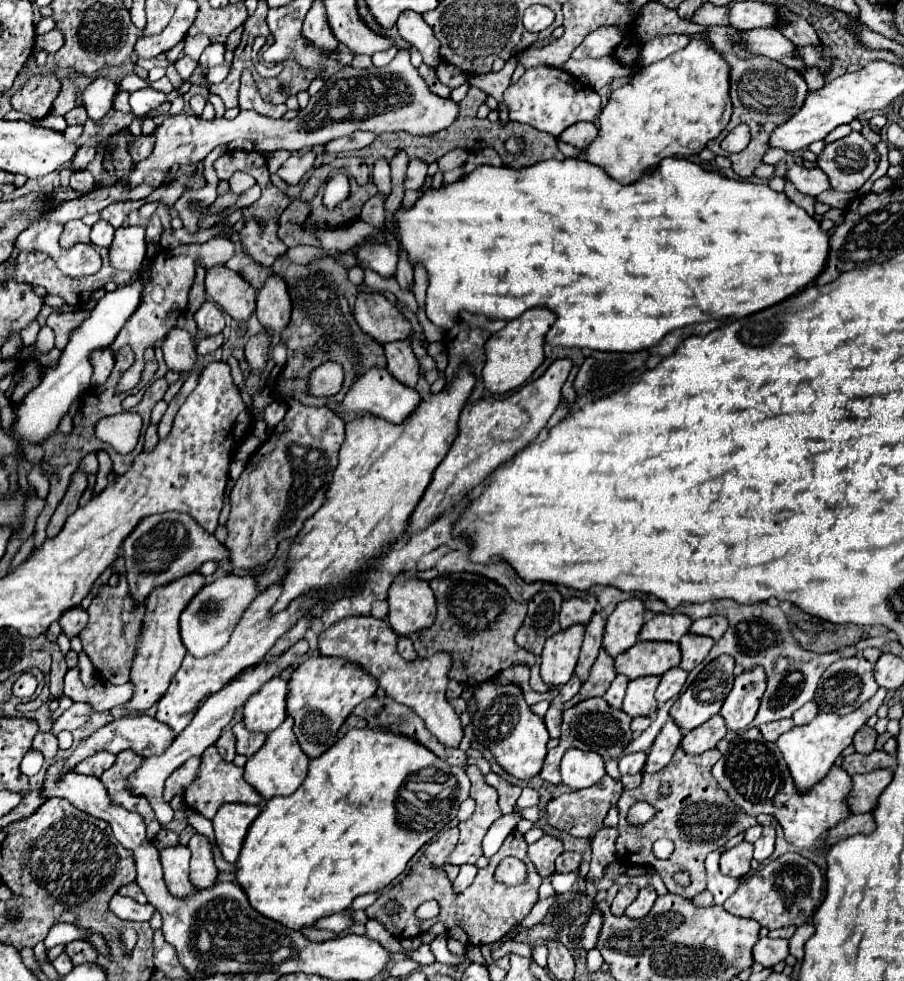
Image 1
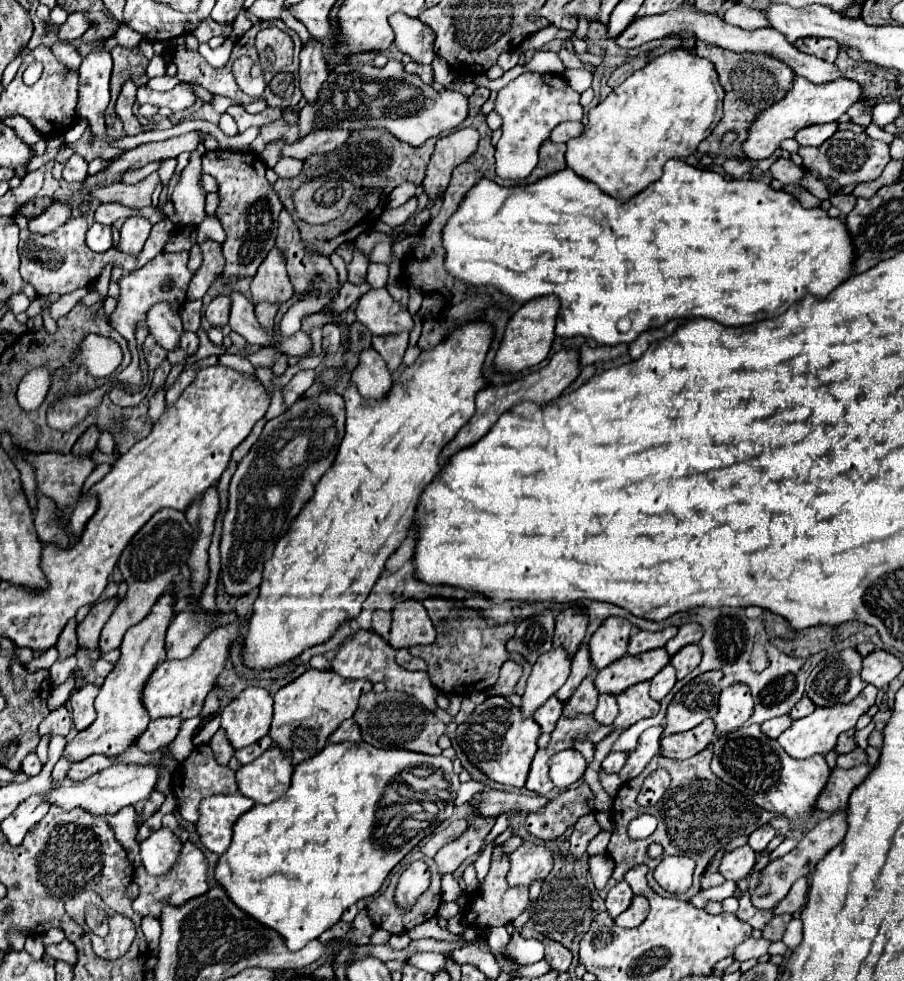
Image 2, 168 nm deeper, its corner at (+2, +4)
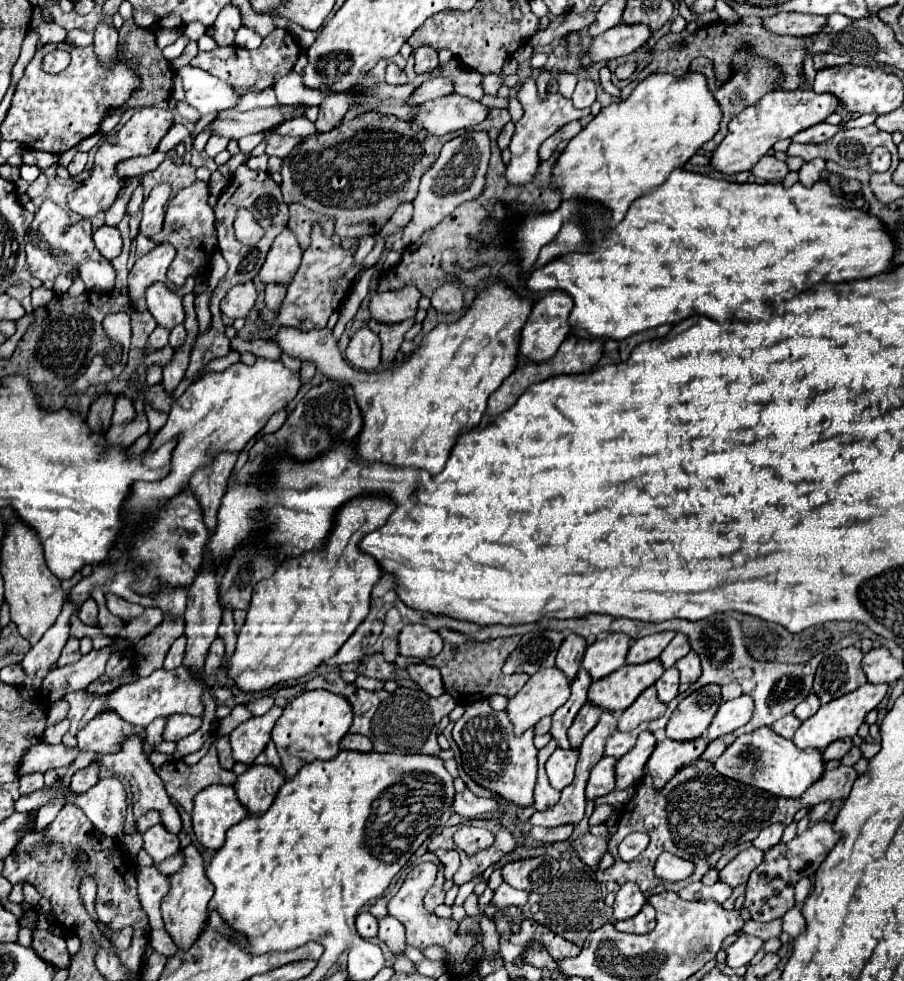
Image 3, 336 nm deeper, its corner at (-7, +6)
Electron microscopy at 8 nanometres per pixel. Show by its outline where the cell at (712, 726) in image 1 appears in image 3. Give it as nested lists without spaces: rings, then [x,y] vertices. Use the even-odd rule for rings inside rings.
[[[705,736],[693,742],[675,742],[675,740],[659,742],[647,760],[647,772],[651,774],[655,788],[661,790],[679,768],[695,762],[707,748],[707,742],[709,740]]]

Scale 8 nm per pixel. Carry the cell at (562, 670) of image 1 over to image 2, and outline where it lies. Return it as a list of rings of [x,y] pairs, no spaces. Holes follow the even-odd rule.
[[[552,648],[550,652],[542,654],[528,678],[526,692],[522,696],[522,714],[532,716],[532,712],[542,706],[552,694],[560,690],[570,674],[572,658],[562,652],[562,648]]]

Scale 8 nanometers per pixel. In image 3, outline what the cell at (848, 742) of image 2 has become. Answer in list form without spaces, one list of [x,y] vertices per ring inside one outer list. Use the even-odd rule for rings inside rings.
[[[843,738],[843,740],[835,740],[831,746],[827,746],[827,750],[823,750],[823,762],[829,762],[829,760],[839,760],[843,758],[843,754],[853,746],[851,738]]]

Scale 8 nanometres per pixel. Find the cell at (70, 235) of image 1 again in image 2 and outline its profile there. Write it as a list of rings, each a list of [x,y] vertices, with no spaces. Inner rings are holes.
[[[78,216],[78,218],[70,218],[64,226],[58,228],[58,232],[52,232],[48,236],[40,236],[40,234],[32,234],[30,230],[22,230],[20,232],[20,274],[24,278],[24,282],[32,284],[36,288],[38,294],[50,294],[50,292],[58,292],[58,294],[70,294],[76,288],[86,288],[90,286],[106,268],[106,264],[114,264],[120,266],[125,274],[142,268],[146,260],[154,258],[156,254],[160,254],[168,242],[168,238],[174,234],[174,224],[164,216],[158,224],[152,226],[152,234],[148,236],[142,254],[136,256],[128,254],[120,254],[118,250],[110,248],[104,254],[96,254],[94,250],[88,248],[86,244],[86,218]]]

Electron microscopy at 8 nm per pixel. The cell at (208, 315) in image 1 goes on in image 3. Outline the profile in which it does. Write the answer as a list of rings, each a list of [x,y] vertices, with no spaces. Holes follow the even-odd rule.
[[[253,282],[233,286],[221,302],[221,312],[229,318],[245,318],[257,300],[257,288]]]

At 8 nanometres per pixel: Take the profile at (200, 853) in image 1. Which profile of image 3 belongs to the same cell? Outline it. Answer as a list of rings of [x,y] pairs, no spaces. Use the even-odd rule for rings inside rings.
[[[189,844],[183,850],[183,854],[185,854],[185,866],[177,874],[169,876],[171,890],[161,902],[161,914],[163,914],[165,926],[169,928],[167,934],[173,938],[177,948],[189,950],[199,938],[199,934],[203,932],[203,926],[207,924],[207,904],[213,896],[213,884],[205,876],[205,866],[199,850],[193,844]]]

